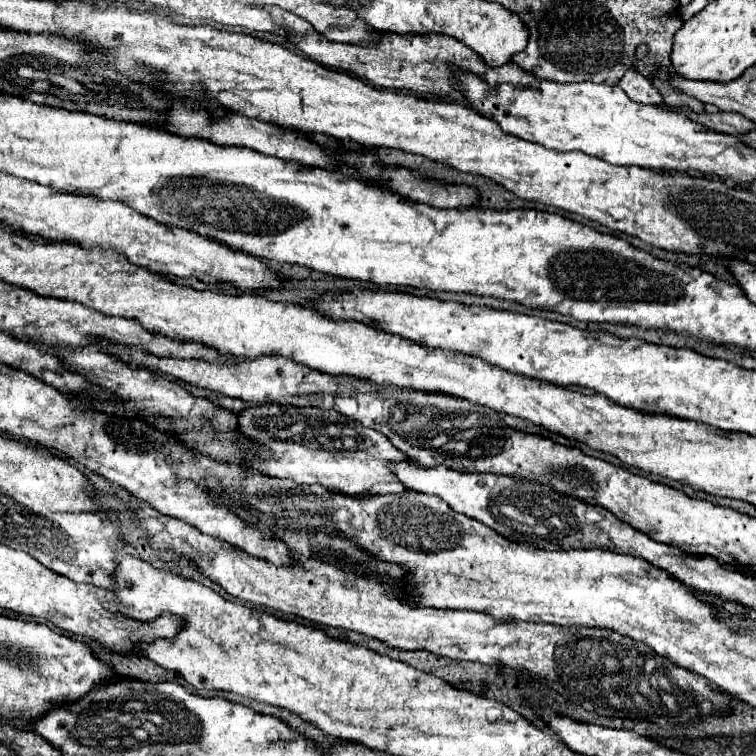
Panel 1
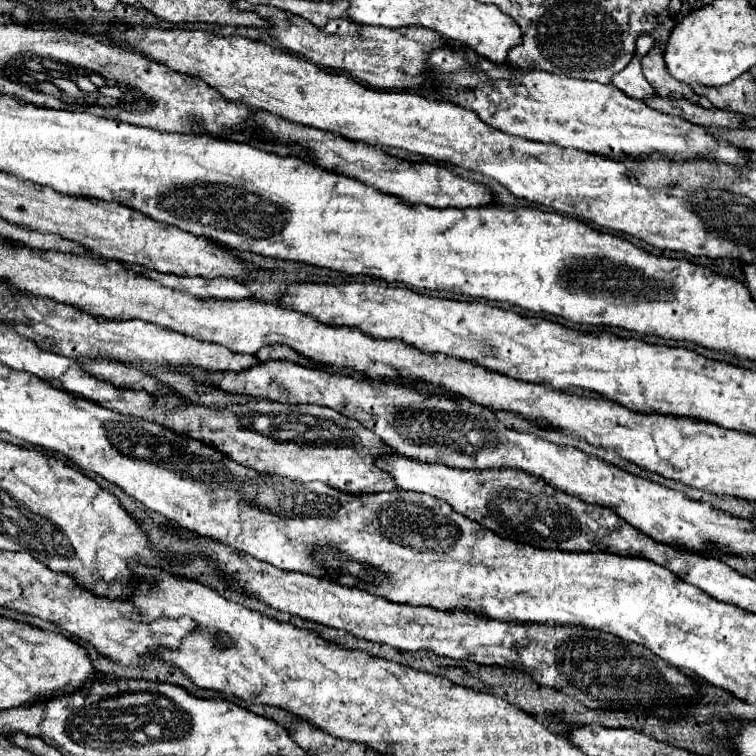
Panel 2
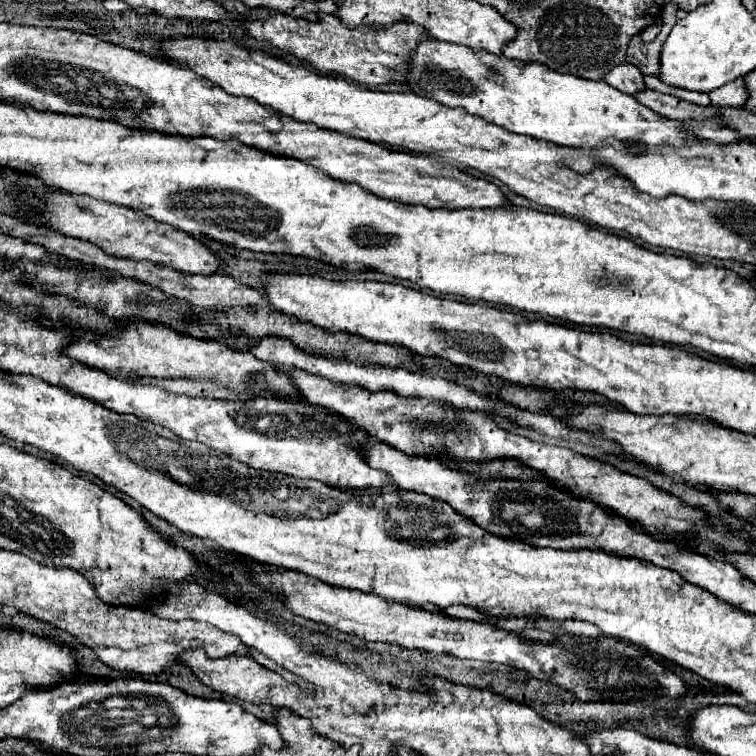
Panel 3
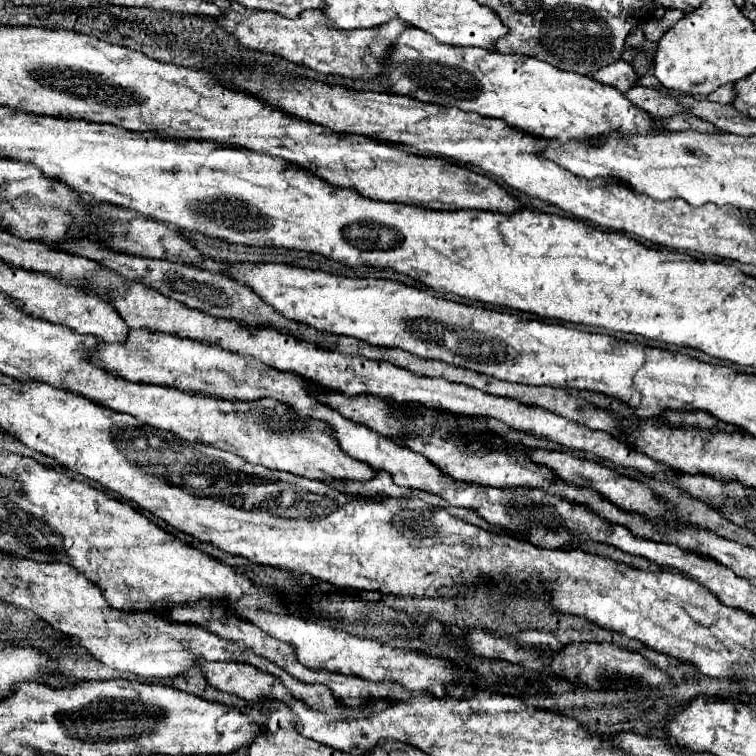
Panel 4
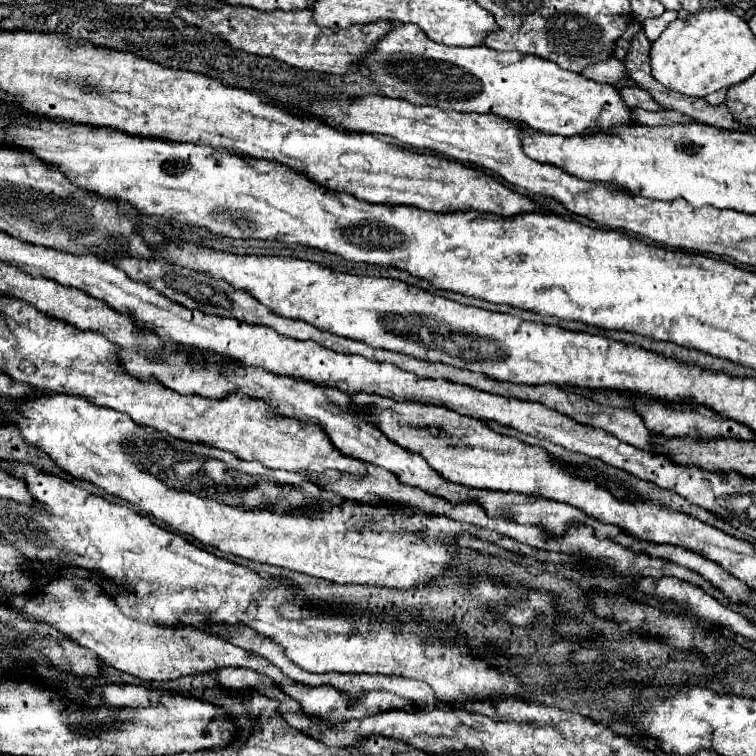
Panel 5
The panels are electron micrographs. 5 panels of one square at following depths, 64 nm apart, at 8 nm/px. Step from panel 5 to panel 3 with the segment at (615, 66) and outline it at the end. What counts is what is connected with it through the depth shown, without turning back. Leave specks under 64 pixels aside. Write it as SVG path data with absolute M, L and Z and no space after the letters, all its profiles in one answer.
M620 64L620 66L612 68L610 72L604 74L602 80L608 82L610 86L614 86L616 90L624 92L624 94L636 94L636 92L644 90L642 72L632 64Z

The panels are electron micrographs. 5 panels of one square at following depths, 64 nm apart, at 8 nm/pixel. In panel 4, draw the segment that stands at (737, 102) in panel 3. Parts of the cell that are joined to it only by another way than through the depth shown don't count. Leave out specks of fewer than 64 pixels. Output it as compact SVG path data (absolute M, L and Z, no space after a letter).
M728 84L726 88L718 88L714 94L708 96L710 102L724 102L724 104L730 104L732 98L734 98L734 88L732 88L732 84Z

